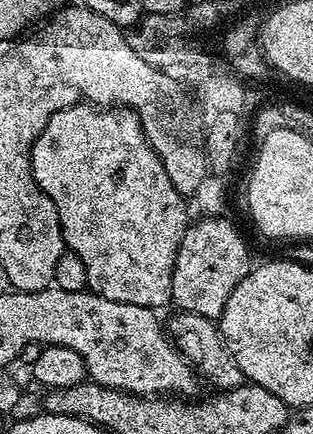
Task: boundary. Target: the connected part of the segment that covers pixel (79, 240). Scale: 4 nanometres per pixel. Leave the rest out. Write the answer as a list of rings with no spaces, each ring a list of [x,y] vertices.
[[[87,102],[58,110],[58,114],[54,114],[50,122],[46,122],[42,134],[32,143],[32,177],[38,182],[40,189],[48,195],[50,202],[54,202],[62,226],[64,247],[67,251],[78,254],[78,258],[82,258],[82,266],[86,266],[88,288],[91,291],[97,292],[102,298],[110,298],[110,302],[126,302],[153,310],[160,310],[163,304],[166,306],[172,304],[172,271],[178,246],[182,242],[184,231],[188,229],[190,217],[188,217],[188,208],[184,205],[187,204],[185,197],[181,196],[174,186],[170,174],[166,174],[166,166],[160,155],[150,146],[137,112],[133,112],[131,108],[97,106]]]

